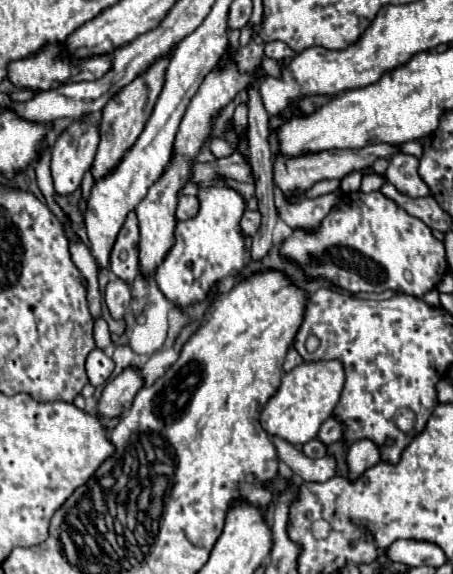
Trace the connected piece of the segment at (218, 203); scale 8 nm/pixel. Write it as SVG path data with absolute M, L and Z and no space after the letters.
M215 186L201 188L197 198L197 214L189 220L177 220L175 244L153 274L165 298L179 308L187 308L189 304L203 300L211 284L217 284L231 274L239 274L241 268L249 262L249 256L245 256L245 238L239 228L239 220L245 212L245 200L241 194L229 186Z

